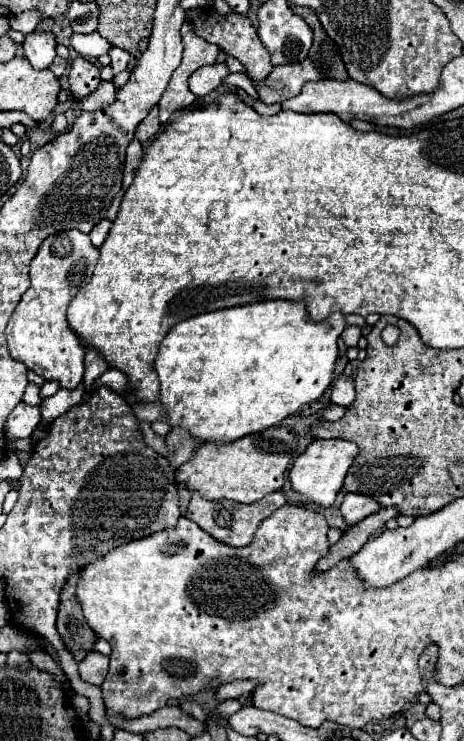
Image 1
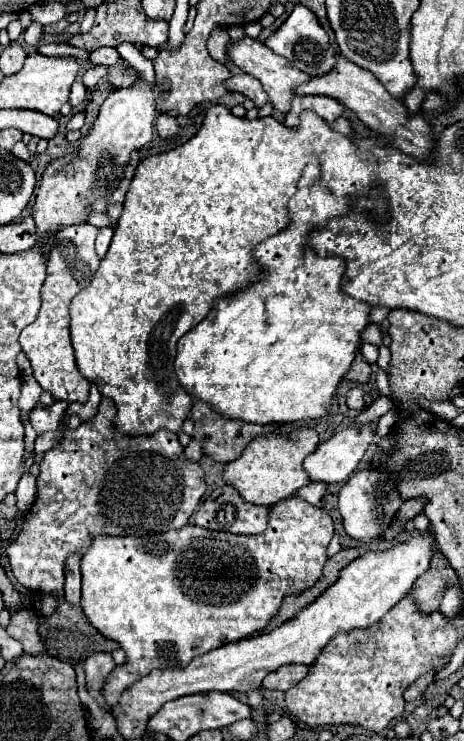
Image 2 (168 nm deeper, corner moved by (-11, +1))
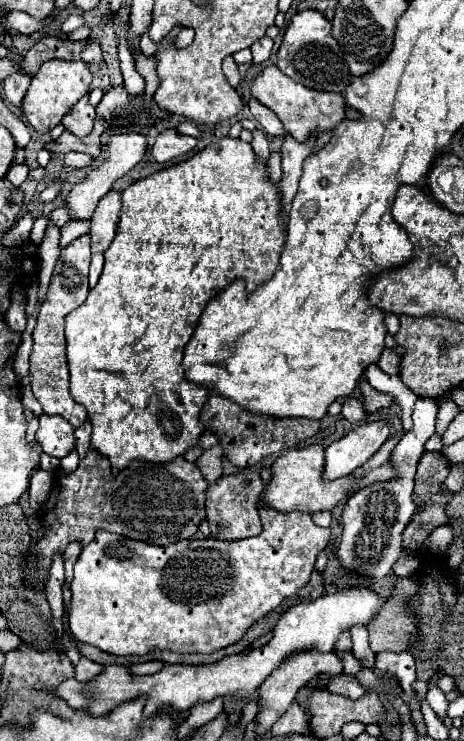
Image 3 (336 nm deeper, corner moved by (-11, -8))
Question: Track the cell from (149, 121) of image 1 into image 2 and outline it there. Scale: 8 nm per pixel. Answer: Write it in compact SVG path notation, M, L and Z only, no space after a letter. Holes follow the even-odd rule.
M160 114L158 118L156 118L156 132L158 132L158 136L160 138L172 138L172 136L176 136L178 134L178 122L176 122L176 118L174 116L170 116L170 114Z

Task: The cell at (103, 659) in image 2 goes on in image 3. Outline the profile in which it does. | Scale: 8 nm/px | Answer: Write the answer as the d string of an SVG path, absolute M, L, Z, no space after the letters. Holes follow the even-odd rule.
M82 657L80 663L76 665L76 679L82 681L82 683L86 683L86 681L92 681L94 677L98 677L102 671L104 671L102 665L98 665L98 663Z

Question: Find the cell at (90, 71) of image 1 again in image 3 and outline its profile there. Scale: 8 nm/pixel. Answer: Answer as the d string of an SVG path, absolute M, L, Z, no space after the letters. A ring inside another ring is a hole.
M88 93L76 103L76 107L70 109L70 113L66 113L66 117L62 119L64 127L68 131L72 131L74 135L88 135L92 131L92 123L94 123L94 117L96 117L96 111L94 107L90 105L90 99L88 99Z

